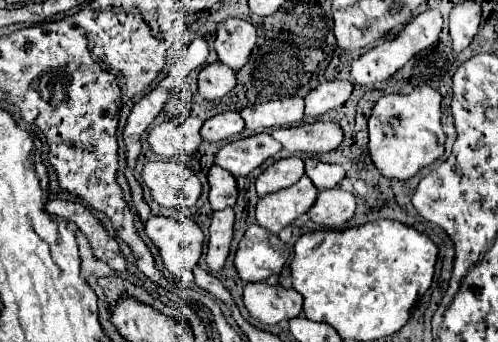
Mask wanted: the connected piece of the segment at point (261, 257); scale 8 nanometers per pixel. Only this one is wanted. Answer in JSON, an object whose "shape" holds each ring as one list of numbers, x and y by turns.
{"shape":[[252,224,238,244,234,266,244,282,260,282,260,280,268,280,272,274,280,274,288,260,290,260,288,246,276,234,270,234,270,230,260,228,258,224]]}

